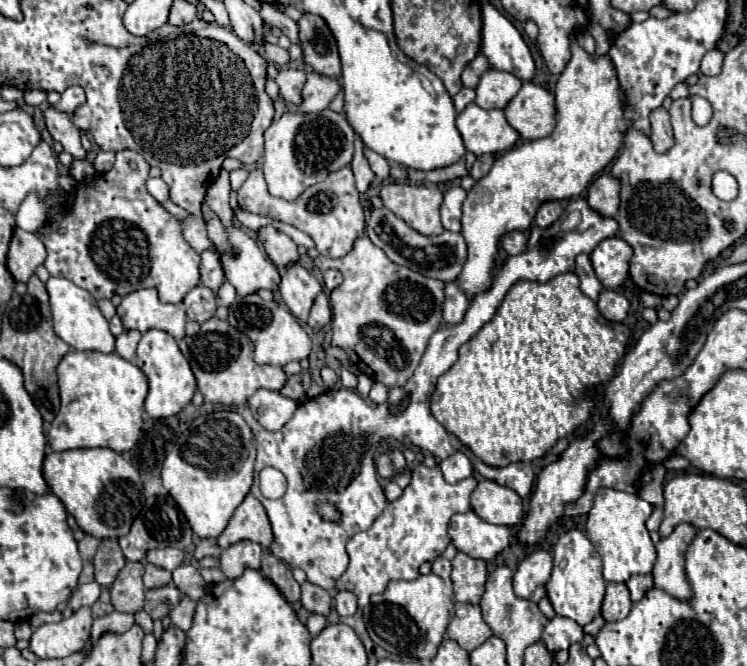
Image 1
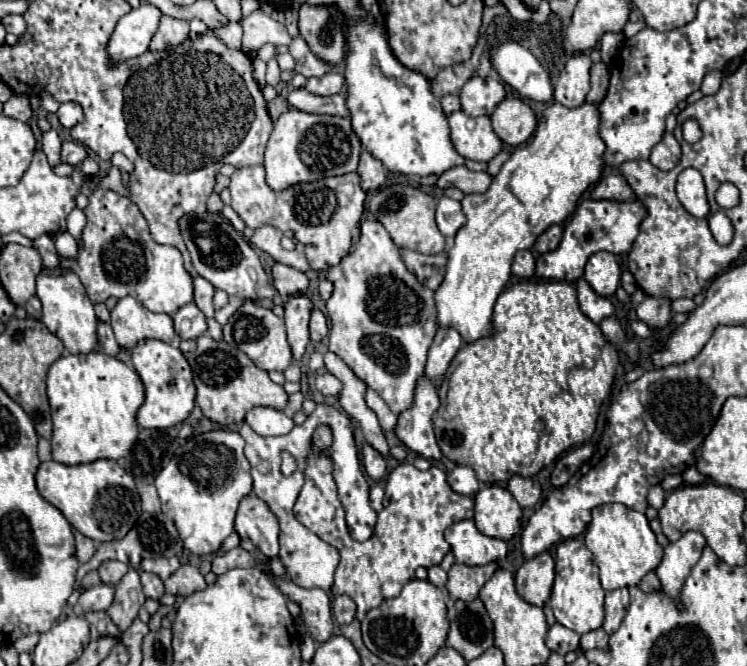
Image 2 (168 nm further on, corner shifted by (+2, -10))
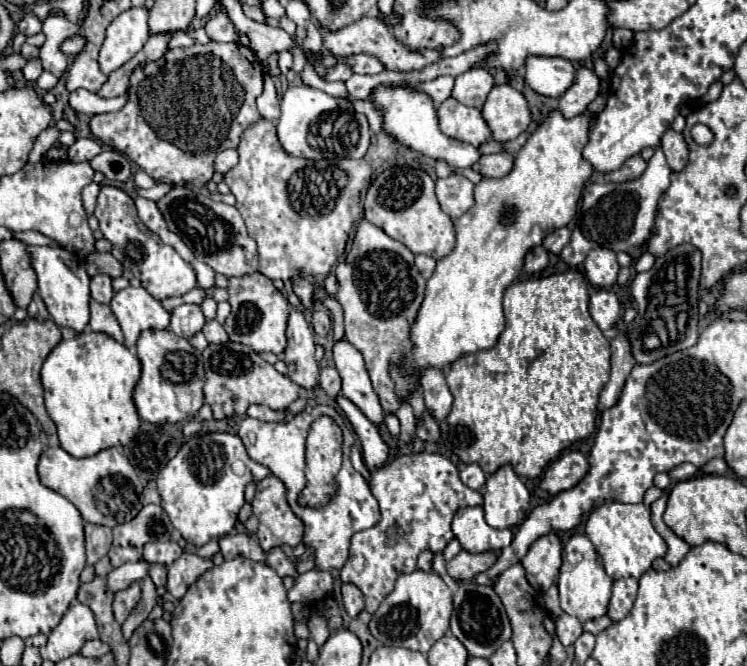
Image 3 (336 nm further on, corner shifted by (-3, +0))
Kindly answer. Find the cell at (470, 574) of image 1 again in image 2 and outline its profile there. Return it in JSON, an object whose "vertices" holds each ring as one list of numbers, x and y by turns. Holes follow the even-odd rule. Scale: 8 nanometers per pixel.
{"vertices":[[454,564,448,572,446,590,450,592,452,600,464,600,470,602,478,598,480,588,486,582,484,566,466,566,466,564]]}

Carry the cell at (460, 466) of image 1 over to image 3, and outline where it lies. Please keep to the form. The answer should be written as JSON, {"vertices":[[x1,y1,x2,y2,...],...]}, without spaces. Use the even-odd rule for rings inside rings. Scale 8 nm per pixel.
{"vertices":[[467,464,459,474,461,474,463,484,467,484,473,490,479,490,485,484,485,474,479,468,479,464]]}

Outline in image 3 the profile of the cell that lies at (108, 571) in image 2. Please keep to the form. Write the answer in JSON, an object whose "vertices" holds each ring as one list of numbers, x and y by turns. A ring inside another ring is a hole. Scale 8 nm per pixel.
{"vertices":[[115,546,109,550,109,560,113,564,113,568,125,564,125,562,137,562,139,560,139,554,135,548,121,548,121,546]]}

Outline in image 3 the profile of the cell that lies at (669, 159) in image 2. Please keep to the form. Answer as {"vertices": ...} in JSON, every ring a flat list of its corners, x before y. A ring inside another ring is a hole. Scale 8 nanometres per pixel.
{"vertices":[[669,128,661,138,661,150,663,150,667,164,673,172,679,172,687,164,689,150,687,150,687,142,685,142,683,134]]}

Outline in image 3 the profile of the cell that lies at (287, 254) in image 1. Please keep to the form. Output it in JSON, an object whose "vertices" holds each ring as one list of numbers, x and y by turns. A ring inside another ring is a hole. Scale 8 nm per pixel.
{"vertices":[[297,276,297,278,293,280,293,292,299,296,299,300,301,300,301,304,303,304,305,308,311,306,311,302,313,302,313,284,311,284,307,278]]}

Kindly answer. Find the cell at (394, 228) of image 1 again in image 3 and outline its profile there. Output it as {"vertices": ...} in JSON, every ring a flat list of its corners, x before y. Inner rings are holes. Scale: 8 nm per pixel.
{"vertices":[[417,254,415,256,415,266,419,268,419,272,425,276,425,278,431,278,431,274,435,272,435,258,427,256,427,254]]}

